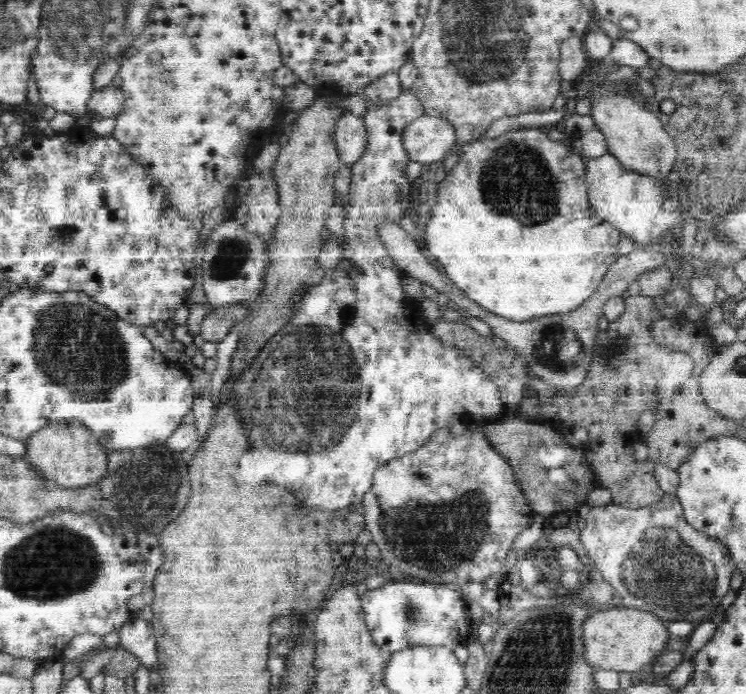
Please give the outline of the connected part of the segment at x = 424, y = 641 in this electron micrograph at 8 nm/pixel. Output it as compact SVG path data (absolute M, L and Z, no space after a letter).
M390 580L380 588L368 589L359 599L372 640L389 656L421 646L447 646L454 650L474 637L468 618L466 622L462 620L462 616L466 616L462 612L464 604L452 584L440 586Z

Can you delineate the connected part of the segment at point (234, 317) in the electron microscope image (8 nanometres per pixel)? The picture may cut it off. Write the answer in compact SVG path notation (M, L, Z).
M248 303L212 308L202 320L199 334L204 341L222 342L230 333L230 329L239 325L246 310L248 310Z

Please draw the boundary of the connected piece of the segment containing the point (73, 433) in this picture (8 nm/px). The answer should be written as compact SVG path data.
M82 418L51 421L26 442L27 462L44 478L62 487L84 487L97 484L107 474L108 448L83 423Z

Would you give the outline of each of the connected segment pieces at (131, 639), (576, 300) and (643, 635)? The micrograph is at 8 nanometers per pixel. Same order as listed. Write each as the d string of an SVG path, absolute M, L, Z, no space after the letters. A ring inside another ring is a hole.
M134 618L123 626L119 634L121 647L131 650L150 671L157 666L157 638L153 635L149 623Z
M516 126L509 127L508 130L504 130L502 134L497 136L484 136L470 142L457 143L451 149L451 153L456 155L457 162L446 176L447 179L436 185L435 194L438 197L438 203L433 208L432 216L430 216L426 228L426 240L429 245L426 251L445 274L472 300L475 300L490 312L495 312L500 316L518 322L570 312L576 306L580 306L584 300L596 292L596 288L608 273L610 266L617 262L617 258L620 256L618 246L620 246L620 240L624 236L616 226L602 220L597 215L596 210L593 210L592 203L589 202L586 184L586 159L567 143L554 142L546 134L547 132L542 131L540 127ZM550 200L554 200L554 204L556 204L556 214L554 214L554 210L548 208Z
M616 604L616 608L606 608L588 620L584 640L586 659L599 669L612 669L618 672L635 672L651 664L662 653L676 647L677 639L670 636L667 619L645 610Z

